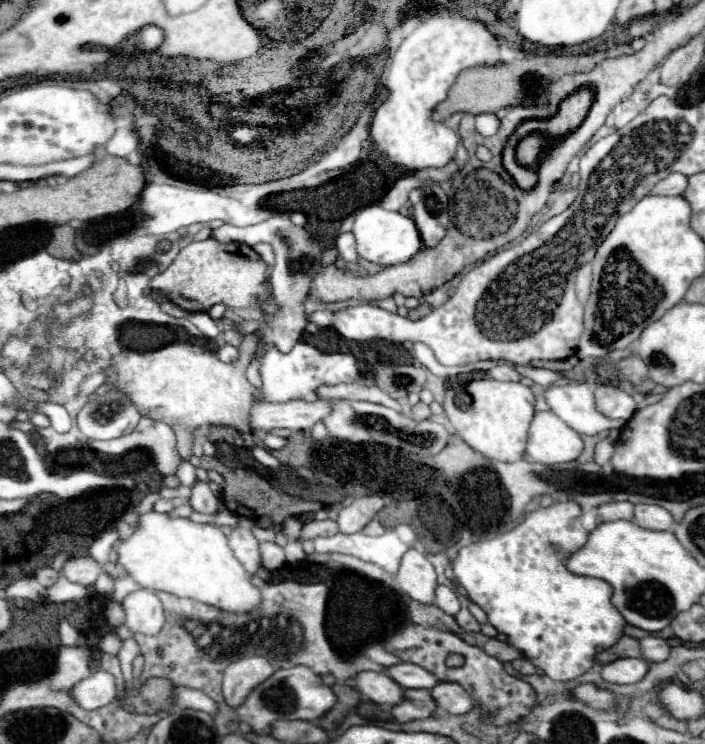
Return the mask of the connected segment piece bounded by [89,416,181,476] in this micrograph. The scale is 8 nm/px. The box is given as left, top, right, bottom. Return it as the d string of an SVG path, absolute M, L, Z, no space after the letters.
M147 416L141 418L139 426L131 434L115 440L105 440L105 442L95 440L95 442L89 442L89 446L103 454L123 454L133 448L147 448L153 454L157 470L163 476L175 474L177 466L181 464L181 456L177 454L177 448L175 448L173 430L165 422L157 422Z

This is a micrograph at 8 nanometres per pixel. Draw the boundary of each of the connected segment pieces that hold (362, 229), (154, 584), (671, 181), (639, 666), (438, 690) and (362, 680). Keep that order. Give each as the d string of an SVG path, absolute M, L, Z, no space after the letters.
M367 206L367 208L359 210L355 214L351 234L355 236L357 256L367 262L379 264L379 266L403 264L421 250L421 238L415 228L415 222L409 216L403 216L399 212L387 212L379 206Z
M149 512L139 518L139 528L131 538L117 542L117 552L129 576L149 590L193 598L231 614L249 614L263 600L261 590L231 552L227 536L213 524L197 524L187 518L171 520L165 514Z
M669 174L665 180L657 182L651 190L651 194L665 194L665 196L675 196L675 194L683 194L687 188L689 178L685 174Z
M619 658L611 664L605 664L601 676L613 684L635 684L643 680L649 666L639 658Z
M441 682L431 690L431 694L439 704L439 708L445 708L451 714L467 714L473 710L471 696L459 684Z
M367 672L367 674L359 674L355 682L359 692L379 706L397 706L405 700L403 688L389 674Z

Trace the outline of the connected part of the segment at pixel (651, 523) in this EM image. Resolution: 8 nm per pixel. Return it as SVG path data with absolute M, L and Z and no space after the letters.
M639 502L635 506L634 517L633 522L647 530L669 530L673 526L673 518L671 514L667 514L667 510L663 510L661 506L645 504L645 502Z

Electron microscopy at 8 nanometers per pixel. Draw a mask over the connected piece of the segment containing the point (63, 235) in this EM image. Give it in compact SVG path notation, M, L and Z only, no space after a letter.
M55 226L51 232L51 242L47 244L47 252L55 258L65 260L81 260L81 254L75 248L75 230L71 226Z

